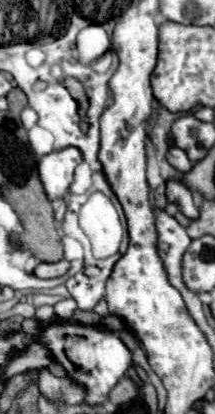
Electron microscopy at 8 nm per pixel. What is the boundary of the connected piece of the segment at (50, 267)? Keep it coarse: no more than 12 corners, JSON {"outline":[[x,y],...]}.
{"outline":[[69,261],[39,263],[35,275],[41,279],[61,277],[69,271]]}

